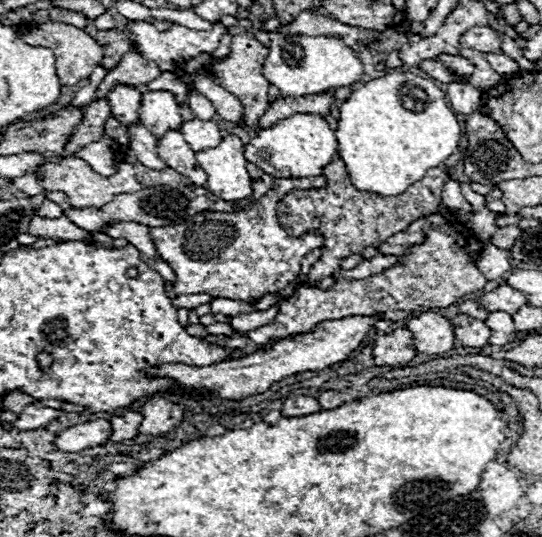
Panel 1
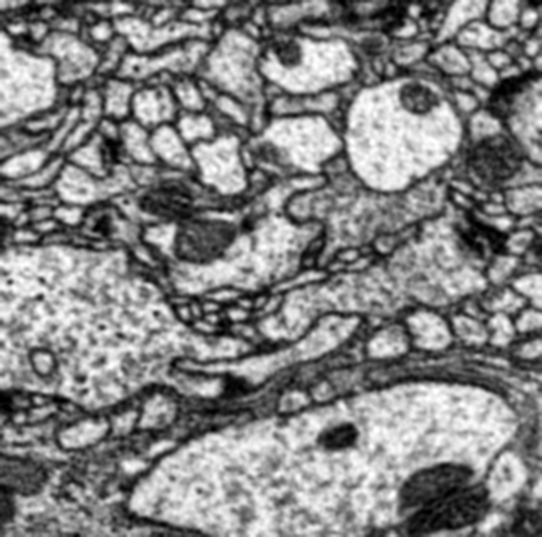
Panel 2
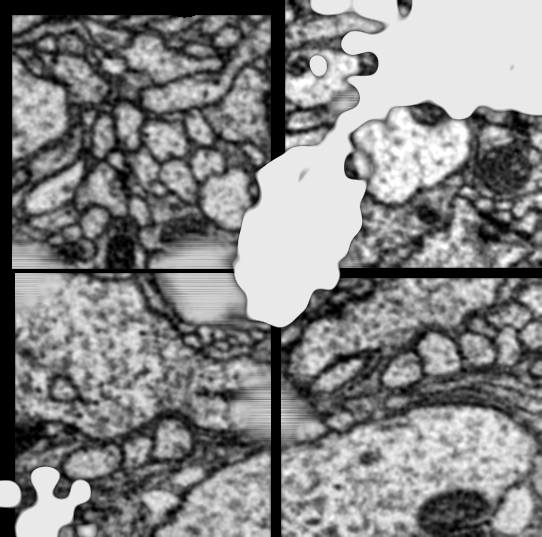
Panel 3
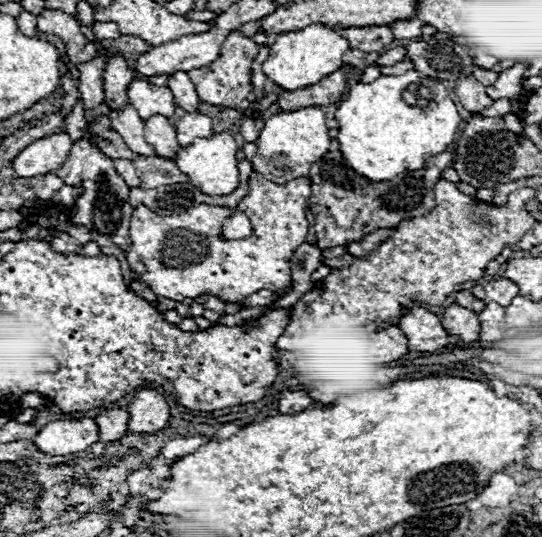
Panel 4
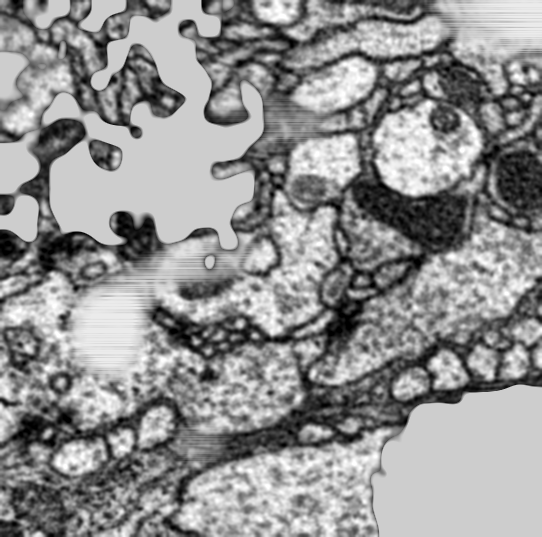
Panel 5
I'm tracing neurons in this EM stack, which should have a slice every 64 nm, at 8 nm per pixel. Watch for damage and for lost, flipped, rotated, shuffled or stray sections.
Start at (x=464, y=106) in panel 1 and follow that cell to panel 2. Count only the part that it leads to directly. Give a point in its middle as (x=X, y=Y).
(x=468, y=103)

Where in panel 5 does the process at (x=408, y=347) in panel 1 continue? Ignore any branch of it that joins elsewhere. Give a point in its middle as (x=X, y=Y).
(x=412, y=383)

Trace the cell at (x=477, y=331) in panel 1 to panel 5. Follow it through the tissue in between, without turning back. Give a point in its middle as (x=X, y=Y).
(x=483, y=363)

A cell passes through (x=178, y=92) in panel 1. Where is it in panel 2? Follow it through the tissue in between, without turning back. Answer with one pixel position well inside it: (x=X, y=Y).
(x=162, y=79)

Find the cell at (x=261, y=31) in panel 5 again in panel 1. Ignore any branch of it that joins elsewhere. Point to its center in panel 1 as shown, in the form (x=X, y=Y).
(x=219, y=4)

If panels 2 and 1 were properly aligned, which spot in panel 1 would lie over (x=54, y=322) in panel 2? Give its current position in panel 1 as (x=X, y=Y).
(x=58, y=323)

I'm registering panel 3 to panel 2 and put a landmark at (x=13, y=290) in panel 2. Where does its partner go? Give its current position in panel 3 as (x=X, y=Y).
(x=37, y=318)

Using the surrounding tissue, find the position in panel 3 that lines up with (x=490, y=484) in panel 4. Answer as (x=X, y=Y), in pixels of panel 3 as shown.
(x=506, y=506)

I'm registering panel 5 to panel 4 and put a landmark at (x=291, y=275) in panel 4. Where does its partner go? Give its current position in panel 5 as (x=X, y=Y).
(x=325, y=305)

